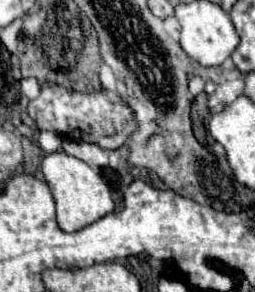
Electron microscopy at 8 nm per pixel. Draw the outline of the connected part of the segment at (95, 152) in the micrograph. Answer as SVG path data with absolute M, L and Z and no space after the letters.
M71 139L63 141L63 149L69 155L79 157L81 161L85 161L89 165L97 165L97 167L107 167L109 155L111 155L111 151L107 151L99 145L91 145L91 143L83 143L83 141L71 141Z

